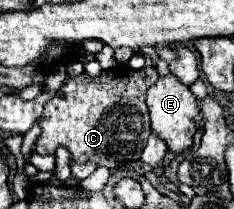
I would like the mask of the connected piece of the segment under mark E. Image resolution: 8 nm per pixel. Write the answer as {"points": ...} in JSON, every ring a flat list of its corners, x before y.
{"points":[[173,75,161,77,147,91,147,107,149,107,149,117,151,117,151,129,153,129,155,135,159,135,167,143,169,151,181,153,181,151,191,149,193,135,195,135,195,125,191,121,191,115,199,113,199,109,197,109,197,103,195,103,195,95,189,91,189,87,185,87]]}

